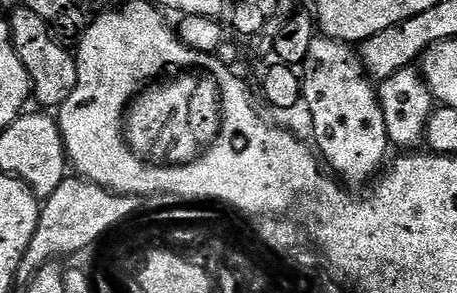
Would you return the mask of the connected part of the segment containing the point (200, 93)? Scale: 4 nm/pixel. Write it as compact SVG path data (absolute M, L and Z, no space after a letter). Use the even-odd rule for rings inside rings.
M181 72L168 80L157 80L144 87L129 103L123 123L123 133L133 153L153 164L184 164L194 162L217 137L223 117L223 94L209 78L200 78L197 72Z

